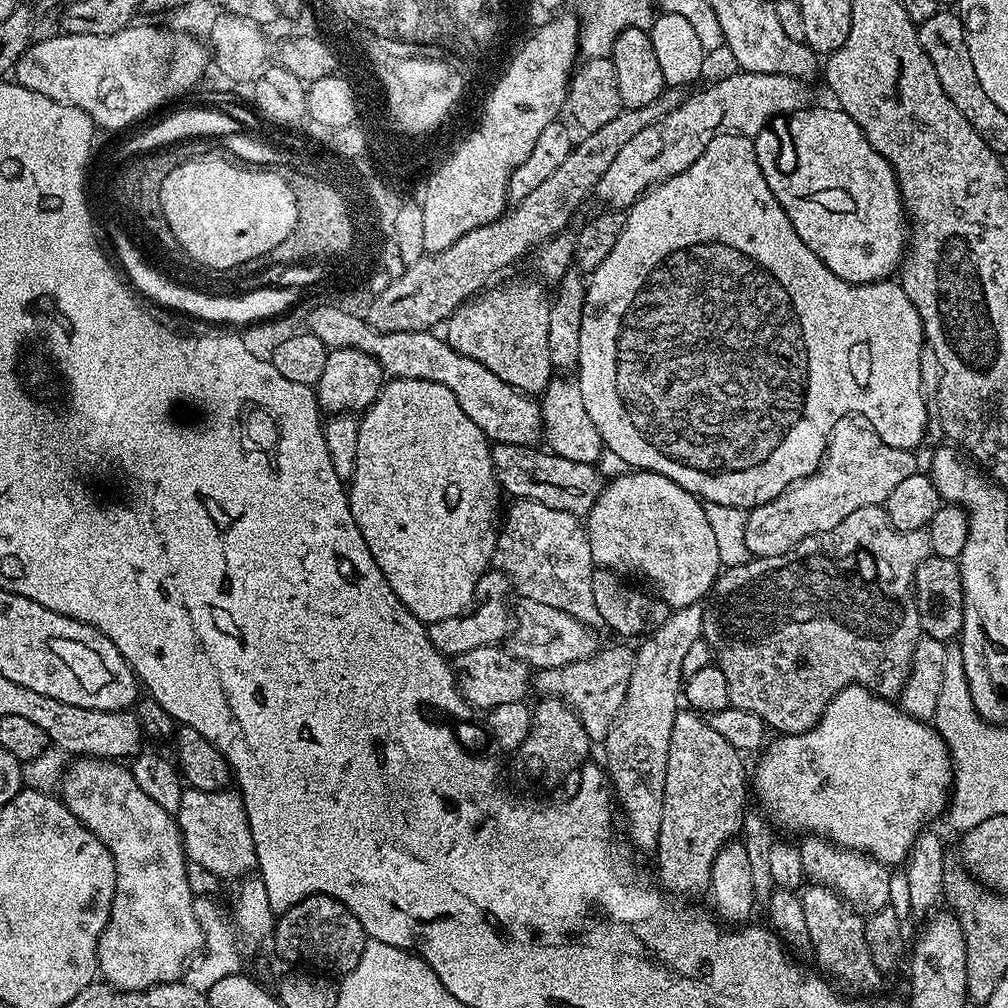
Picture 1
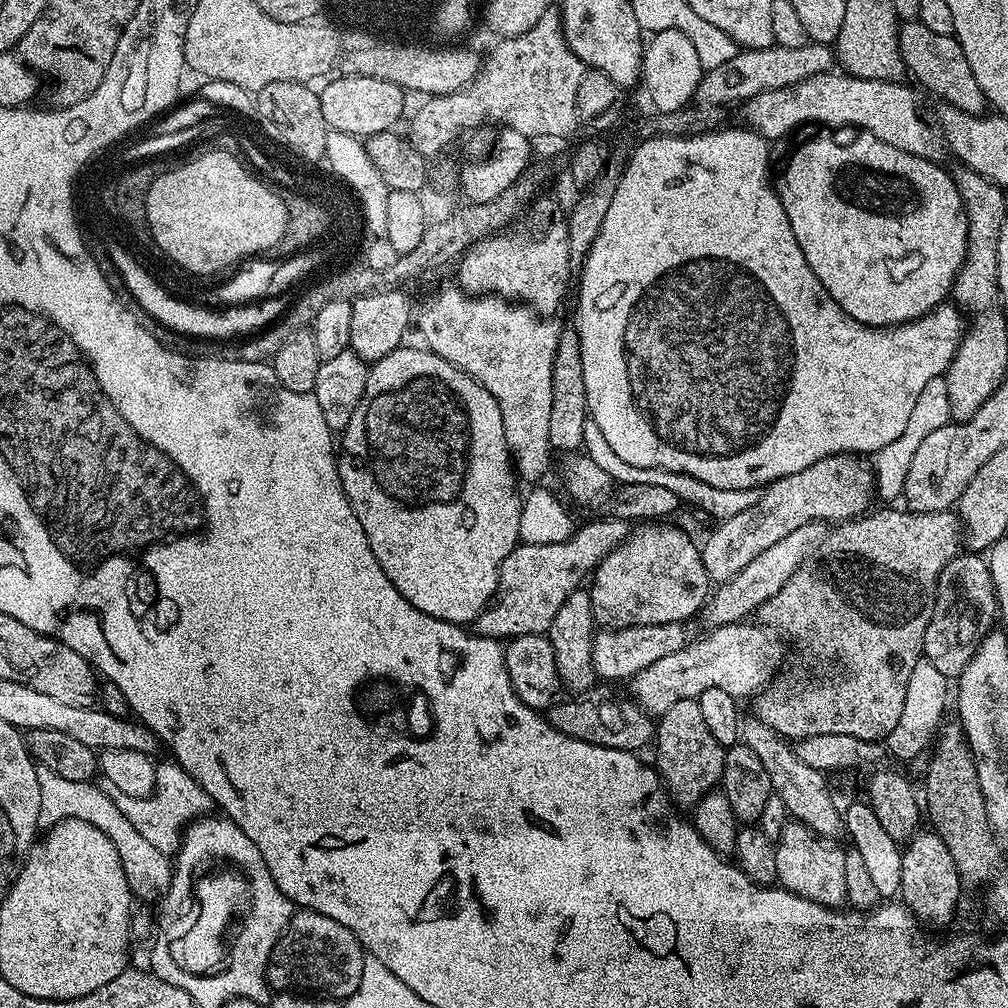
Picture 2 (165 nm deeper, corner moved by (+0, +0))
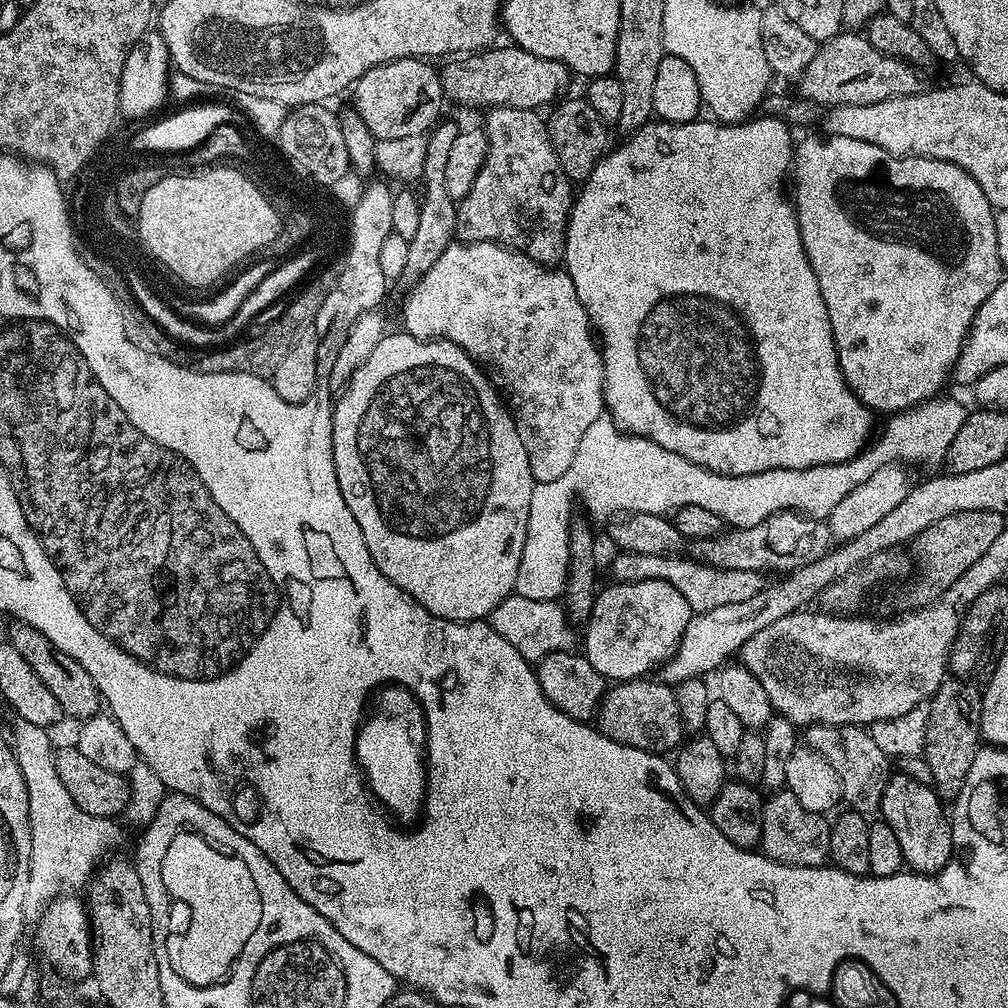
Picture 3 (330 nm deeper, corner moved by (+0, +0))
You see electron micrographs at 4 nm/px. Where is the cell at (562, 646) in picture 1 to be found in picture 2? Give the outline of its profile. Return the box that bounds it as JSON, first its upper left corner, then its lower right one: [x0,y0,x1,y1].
[592,623,690,682]

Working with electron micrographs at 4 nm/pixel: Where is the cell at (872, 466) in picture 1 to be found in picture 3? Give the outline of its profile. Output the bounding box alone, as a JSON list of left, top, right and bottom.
[610,551,762,613]

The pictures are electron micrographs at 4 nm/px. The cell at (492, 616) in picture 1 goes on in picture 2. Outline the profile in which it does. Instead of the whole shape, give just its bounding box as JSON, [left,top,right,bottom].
[474,520,630,642]

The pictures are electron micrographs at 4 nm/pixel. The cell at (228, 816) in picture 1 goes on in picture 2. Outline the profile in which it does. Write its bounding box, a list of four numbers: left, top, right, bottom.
[95,760,213,856]

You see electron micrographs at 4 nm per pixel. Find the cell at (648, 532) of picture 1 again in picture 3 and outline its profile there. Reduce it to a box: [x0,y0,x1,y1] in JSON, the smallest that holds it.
[582,580,694,681]

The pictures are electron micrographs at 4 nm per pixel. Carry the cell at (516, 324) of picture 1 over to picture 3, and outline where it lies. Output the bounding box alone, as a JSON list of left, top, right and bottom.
[456,108,574,266]

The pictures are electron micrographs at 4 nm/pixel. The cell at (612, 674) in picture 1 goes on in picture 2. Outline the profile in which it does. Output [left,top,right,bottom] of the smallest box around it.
[631,622,786,718]

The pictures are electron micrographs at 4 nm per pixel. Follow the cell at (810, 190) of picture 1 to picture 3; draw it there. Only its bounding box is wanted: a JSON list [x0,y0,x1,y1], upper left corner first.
[794,134,1002,414]

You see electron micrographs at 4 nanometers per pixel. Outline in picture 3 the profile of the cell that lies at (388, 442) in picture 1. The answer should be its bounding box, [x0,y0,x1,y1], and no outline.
[330,310,534,620]

